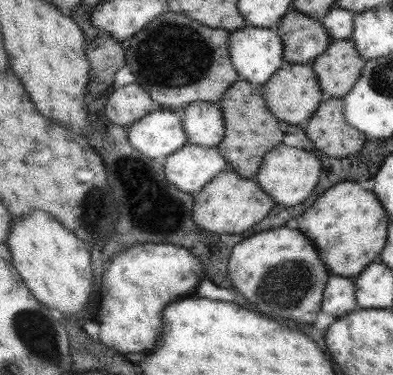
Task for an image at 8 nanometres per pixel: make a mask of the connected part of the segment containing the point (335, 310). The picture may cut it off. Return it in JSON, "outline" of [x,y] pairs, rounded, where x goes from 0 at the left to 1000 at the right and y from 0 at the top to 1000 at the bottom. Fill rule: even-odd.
{"outline":[[[837,733],[814,813],[817,835],[837,835],[842,845],[868,845],[883,829],[906,827],[896,741]]]}

